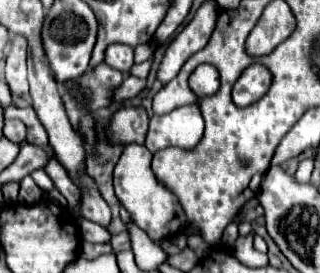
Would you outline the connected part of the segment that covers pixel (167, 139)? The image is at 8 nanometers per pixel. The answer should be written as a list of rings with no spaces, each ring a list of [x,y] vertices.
[[[199,104],[179,106],[165,116],[153,116],[149,120],[145,146],[151,152],[157,152],[169,146],[191,150],[201,142],[203,130],[205,130],[205,122],[203,122]]]

